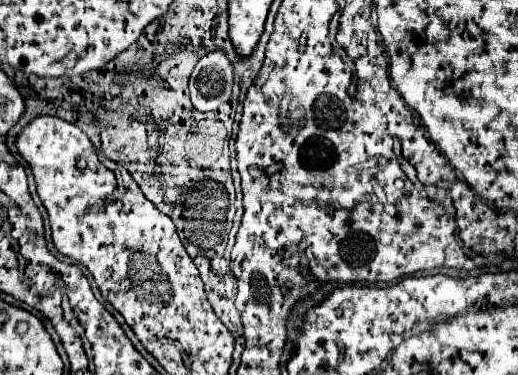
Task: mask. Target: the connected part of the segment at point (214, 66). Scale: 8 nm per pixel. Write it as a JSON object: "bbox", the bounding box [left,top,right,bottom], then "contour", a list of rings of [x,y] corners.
{"bbox":[189,51,233,111],"contour":[[[223,51],[207,53],[205,57],[201,57],[189,77],[189,97],[197,111],[215,111],[221,103],[229,101],[231,87],[233,87],[233,69]]]}

